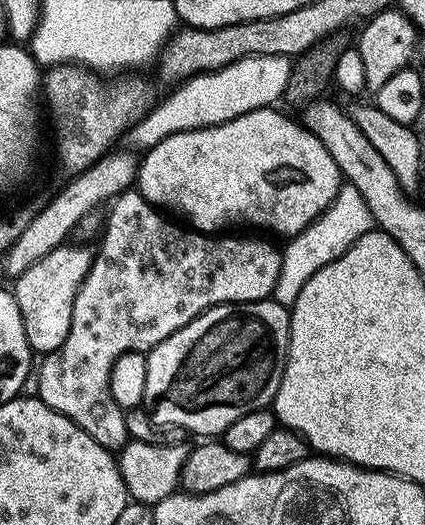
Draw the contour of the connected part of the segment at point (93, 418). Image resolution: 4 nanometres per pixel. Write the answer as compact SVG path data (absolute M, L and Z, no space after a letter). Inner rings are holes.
M134 188L119 194L109 203L108 209L110 209L110 215L107 216L106 227L102 230L102 243L99 244L98 250L96 246L93 251L94 263L90 265L88 276L84 276L84 280L80 284L80 292L76 292L76 300L72 304L72 324L68 328L68 336L64 340L64 344L60 344L60 348L56 348L51 354L45 355L41 359L42 367L39 370L37 367L38 390L36 390L36 394L44 404L48 404L48 408L68 416L68 420L72 420L80 428L84 428L84 432L88 432L88 436L92 436L92 440L99 442L103 448L111 452L118 452L127 442L131 441L131 436L126 427L126 411L120 404L116 404L116 400L112 400L112 392L110 391L112 364L116 364L116 360L124 352L132 352L133 350L149 352L153 350L165 338L172 336L172 332L184 328L184 324L188 324L194 318L199 318L212 306L221 306L223 302L261 302L269 299L274 293L274 285L280 276L282 250L279 247L274 247L270 242L265 242L262 238L218 238L222 236L187 228L181 221L178 221L178 223L173 222L170 218L165 218L164 215L166 214L159 207L150 203L145 196Z

